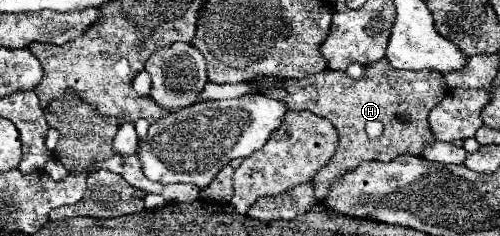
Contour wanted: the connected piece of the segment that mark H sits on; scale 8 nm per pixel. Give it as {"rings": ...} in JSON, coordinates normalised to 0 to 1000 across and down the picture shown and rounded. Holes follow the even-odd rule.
{"rings":[[[762,250],[754,267],[730,275],[730,318],[710,343],[686,301],[650,292],[634,318],[618,318],[602,343],[574,335],[510,335],[510,352],[550,352],[562,343],[566,369],[542,369],[526,386],[550,419],[566,419],[578,470],[614,462],[634,496],[658,504],[678,572],[678,623],[662,682],[634,725],[630,826],[638,852],[654,826],[654,784],[670,775],[674,750],[710,716],[726,682],[782,682],[798,657],[838,657],[842,623],[870,597],[854,538],[854,487],[886,403],[890,335],[866,301],[802,301]],[[794,487],[818,487],[818,513],[798,513]]]}

